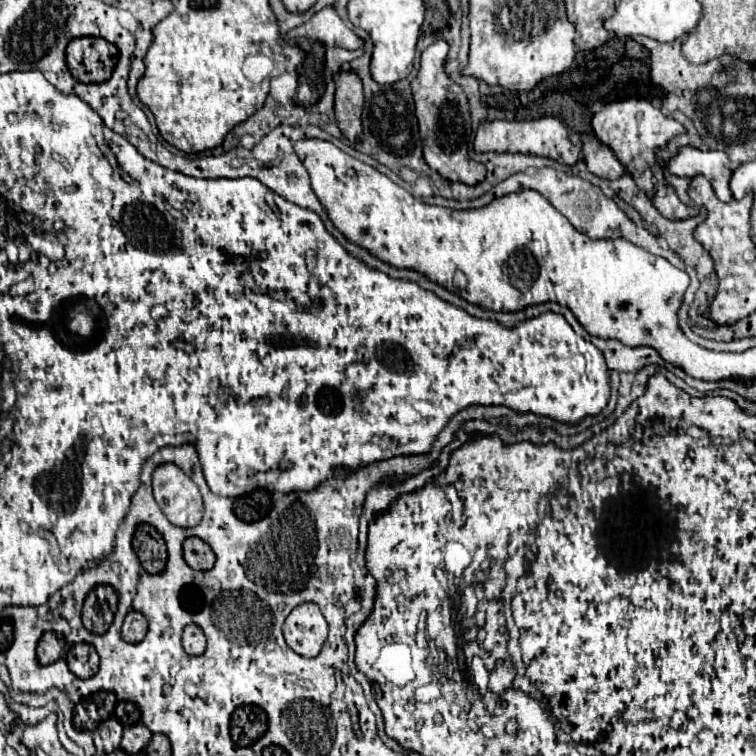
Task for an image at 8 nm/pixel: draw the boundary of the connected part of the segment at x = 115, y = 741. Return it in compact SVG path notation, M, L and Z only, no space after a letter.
M107 719L103 721L99 727L97 727L101 739L103 739L103 745L105 745L105 753L111 753L115 749L119 749L119 741L121 741L121 723L115 721L115 719Z

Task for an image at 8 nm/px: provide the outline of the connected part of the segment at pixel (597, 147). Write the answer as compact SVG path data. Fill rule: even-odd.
M583 135L583 159L589 171L597 177L619 179L625 173L623 165L619 171L619 159L615 153L607 145L601 145L593 135Z

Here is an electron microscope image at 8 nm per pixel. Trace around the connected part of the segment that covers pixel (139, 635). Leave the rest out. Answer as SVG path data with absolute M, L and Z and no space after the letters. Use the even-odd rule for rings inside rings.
M129 611L129 615L125 617L125 623L123 623L123 631L121 631L123 639L127 643L139 643L139 641L143 641L145 633L147 633L147 619L137 611Z

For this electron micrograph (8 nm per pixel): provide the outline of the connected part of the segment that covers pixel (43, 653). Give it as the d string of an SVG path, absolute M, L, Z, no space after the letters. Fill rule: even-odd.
M43 633L37 645L37 659L41 665L51 665L65 653L65 639L59 633Z

